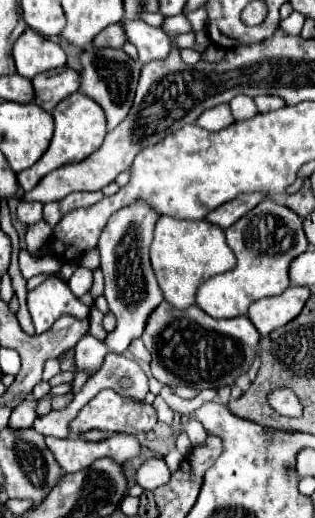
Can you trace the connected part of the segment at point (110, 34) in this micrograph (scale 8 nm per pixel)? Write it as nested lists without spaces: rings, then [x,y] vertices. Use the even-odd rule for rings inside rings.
[[[109,25],[107,29],[103,29],[103,33],[99,33],[99,37],[95,37],[93,45],[95,47],[123,47],[123,43],[127,41],[127,35],[123,33],[123,25]]]

